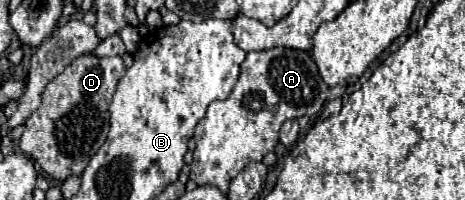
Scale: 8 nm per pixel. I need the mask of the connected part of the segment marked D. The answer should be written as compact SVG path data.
M84 53L76 57L46 85L40 107L26 121L20 139L22 153L36 161L48 177L60 183L70 175L82 175L92 155L96 155L108 137L108 105L124 73L126 65L118 55L96 57L94 53Z

